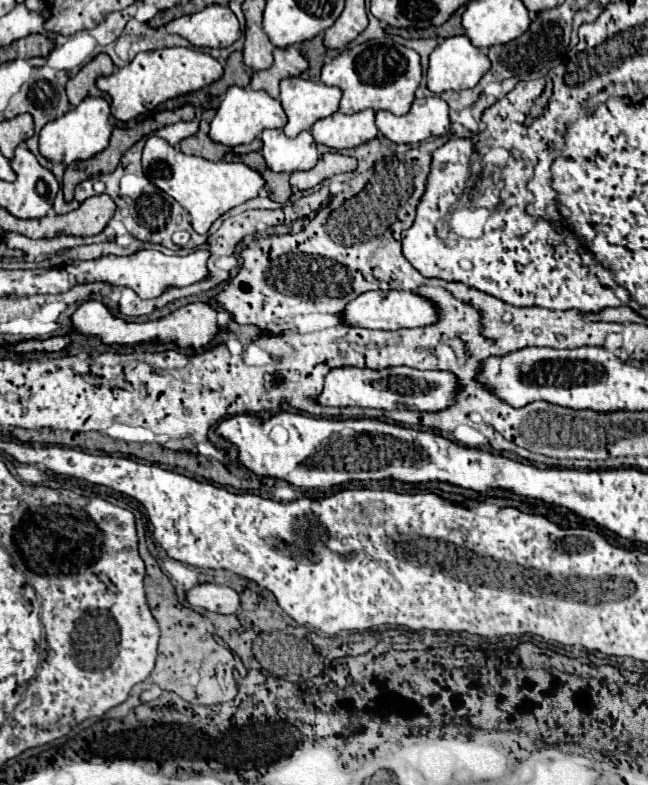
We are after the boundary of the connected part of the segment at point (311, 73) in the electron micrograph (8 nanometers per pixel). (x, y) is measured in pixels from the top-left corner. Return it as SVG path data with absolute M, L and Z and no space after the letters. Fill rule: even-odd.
M318 35L318 37L310 39L310 41L304 41L304 43L300 45L300 51L304 53L304 57L306 57L308 63L310 63L308 71L306 71L302 77L308 77L308 79L312 79L312 81L320 81L320 69L322 69L324 59L326 59L326 47L324 47L324 43L322 43L322 37Z

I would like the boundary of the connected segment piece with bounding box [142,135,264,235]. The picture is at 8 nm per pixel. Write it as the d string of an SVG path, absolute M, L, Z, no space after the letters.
M148 137L142 153L142 167L144 175L164 193L174 197L188 213L192 215L192 227L198 235L206 235L212 223L230 211L232 207L238 207L254 197L258 197L258 191L264 187L264 179L258 171L246 167L244 163L226 163L226 161L206 161L202 157L184 155L182 151L176 151L172 145L168 145L162 137Z

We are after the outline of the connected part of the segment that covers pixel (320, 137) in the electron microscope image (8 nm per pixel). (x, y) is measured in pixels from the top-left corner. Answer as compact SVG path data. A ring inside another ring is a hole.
M364 109L354 115L342 115L340 111L320 119L312 125L314 141L330 149L352 149L362 143L372 141L378 135L374 125L374 111Z

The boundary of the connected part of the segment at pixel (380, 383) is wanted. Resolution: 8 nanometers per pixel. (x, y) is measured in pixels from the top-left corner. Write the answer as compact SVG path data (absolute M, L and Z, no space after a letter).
M340 367L326 375L324 391L318 397L320 405L332 407L372 407L372 409L408 409L408 411L428 411L436 413L448 409L456 401L456 375L448 371L420 371L412 367L390 367L380 371Z

